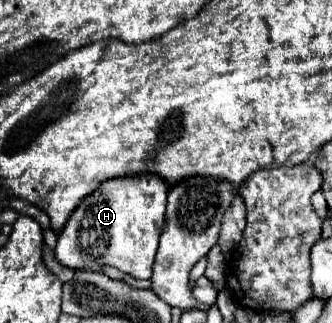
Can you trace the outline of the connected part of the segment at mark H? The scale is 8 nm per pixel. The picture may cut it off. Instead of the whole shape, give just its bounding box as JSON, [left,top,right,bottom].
[56,177,168,279]

